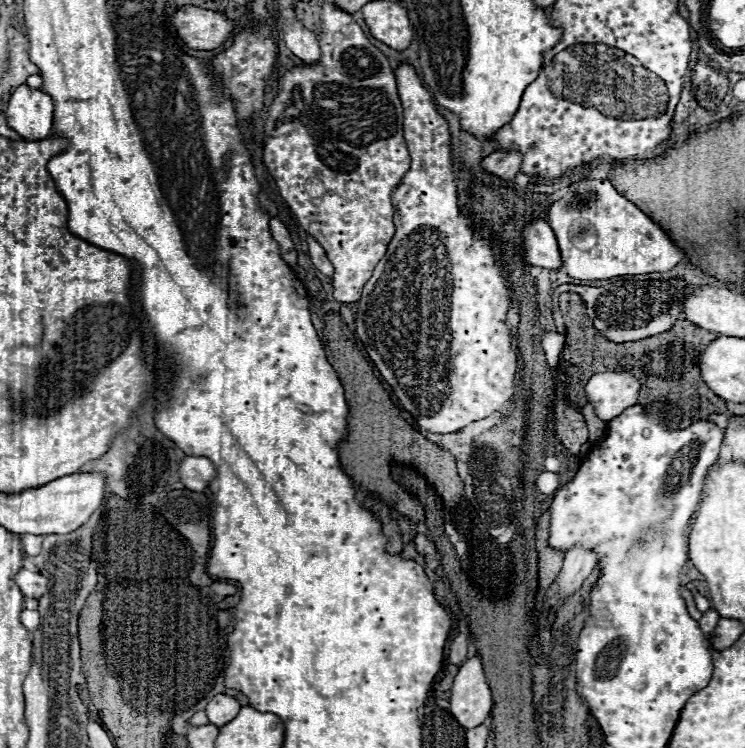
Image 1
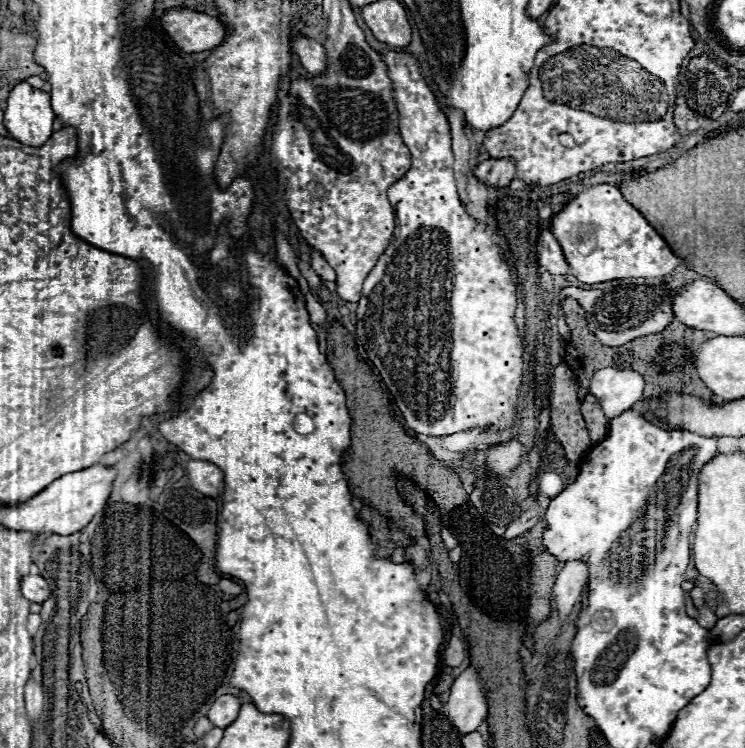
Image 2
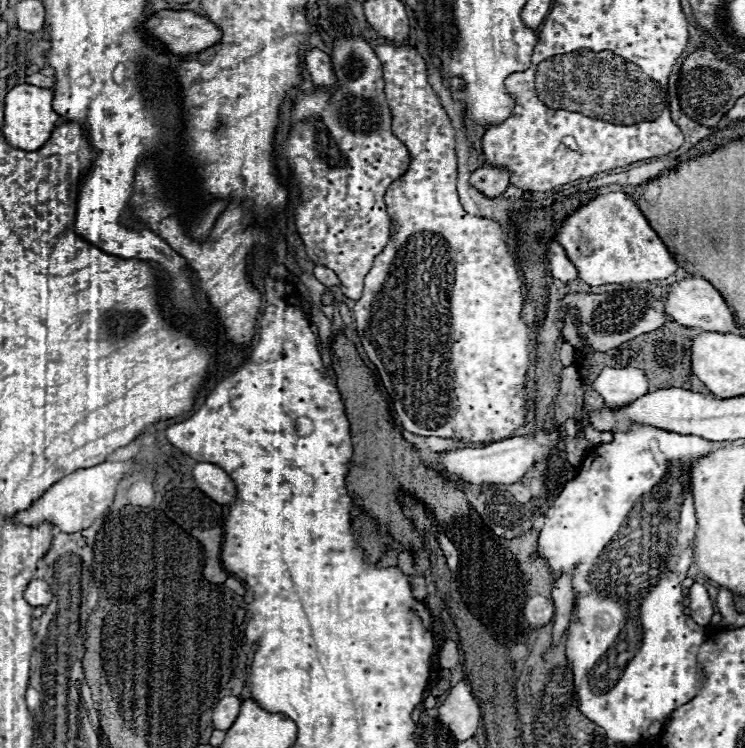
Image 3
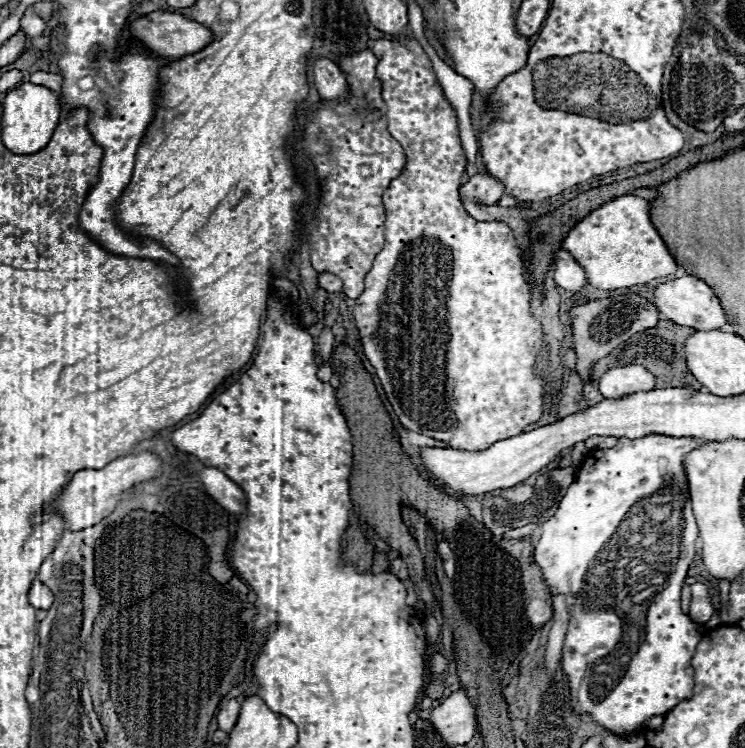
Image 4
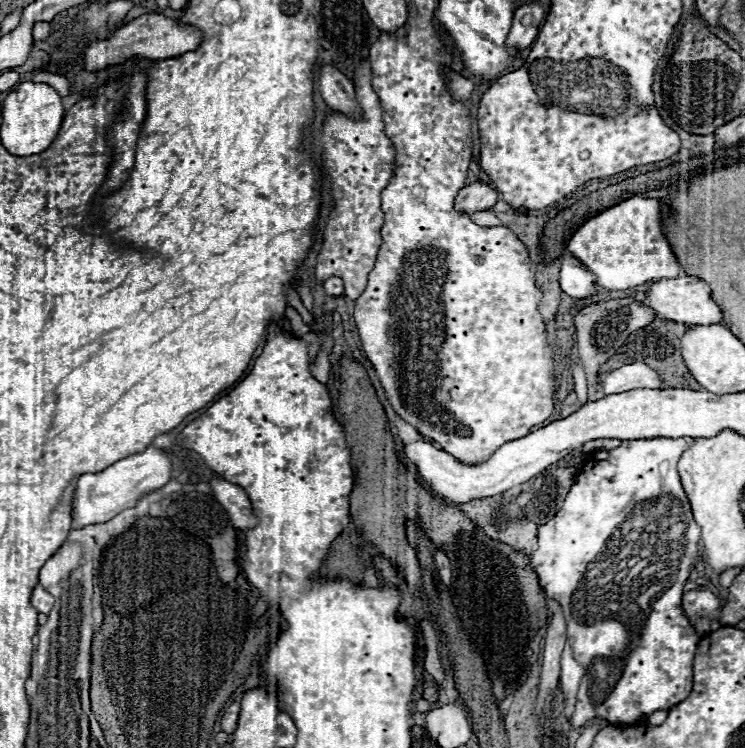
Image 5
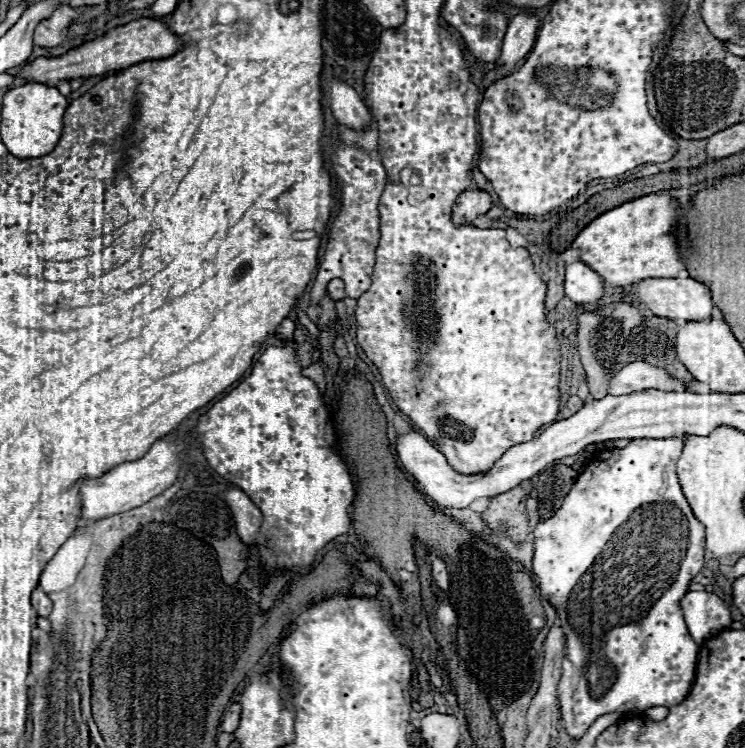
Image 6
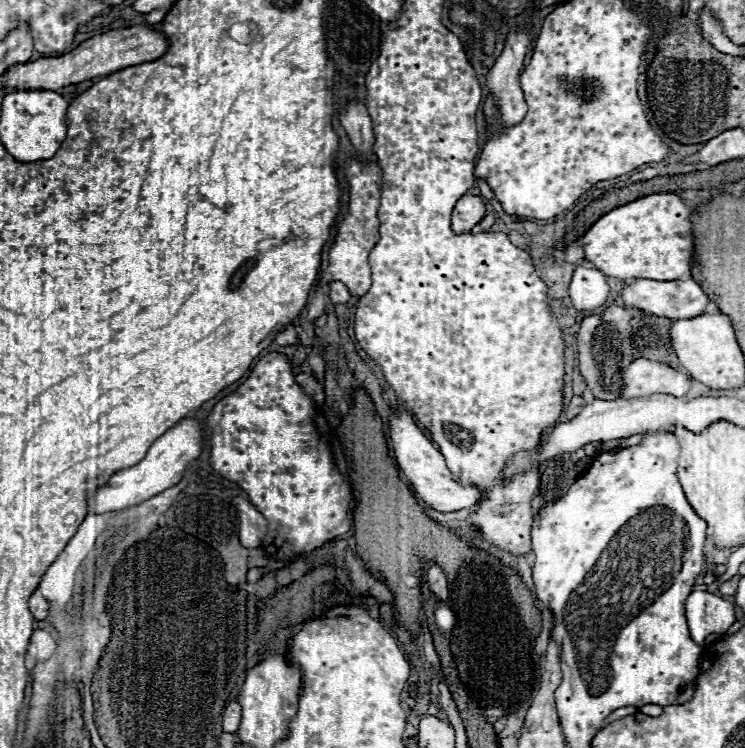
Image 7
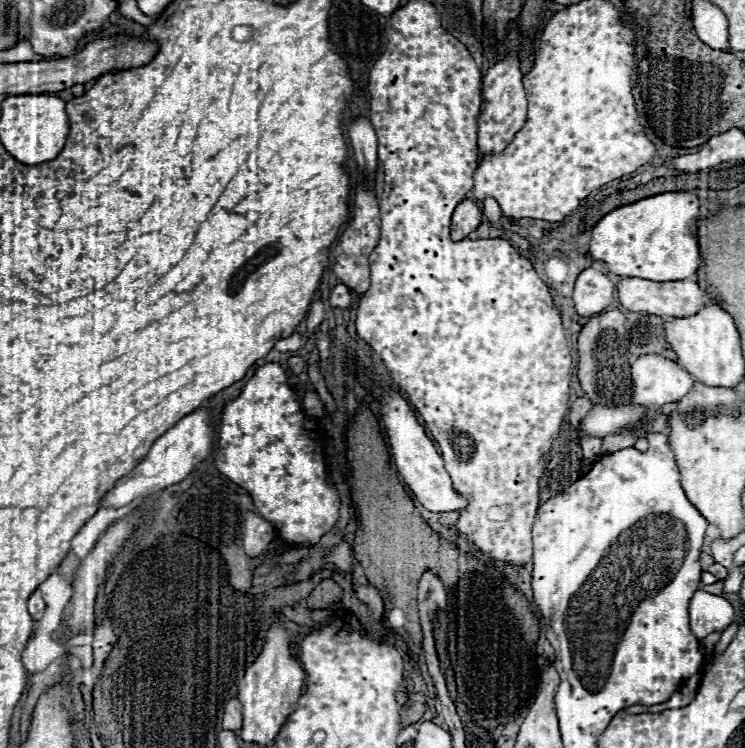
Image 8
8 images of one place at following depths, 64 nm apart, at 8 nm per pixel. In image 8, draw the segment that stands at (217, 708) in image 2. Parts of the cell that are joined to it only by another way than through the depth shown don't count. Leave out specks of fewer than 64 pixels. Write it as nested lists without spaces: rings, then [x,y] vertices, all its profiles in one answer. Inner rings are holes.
[[[232,698],[224,710],[224,720],[222,720],[222,728],[224,730],[240,730],[242,728],[242,712],[240,712],[240,702],[236,698]]]

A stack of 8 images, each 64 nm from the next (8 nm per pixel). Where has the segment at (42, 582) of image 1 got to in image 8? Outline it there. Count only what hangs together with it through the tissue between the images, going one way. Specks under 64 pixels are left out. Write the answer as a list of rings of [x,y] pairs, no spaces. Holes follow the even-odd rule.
[[[36,590],[32,596],[30,596],[30,600],[28,600],[28,612],[30,612],[30,616],[34,618],[34,620],[40,620],[46,610],[46,604],[44,604],[44,600],[42,600],[42,596],[40,596],[40,592]]]

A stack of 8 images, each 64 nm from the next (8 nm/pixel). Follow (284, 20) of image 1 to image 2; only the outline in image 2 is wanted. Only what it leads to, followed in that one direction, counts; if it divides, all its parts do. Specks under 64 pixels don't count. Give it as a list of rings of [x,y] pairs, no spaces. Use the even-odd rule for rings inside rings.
[[[296,36],[292,40],[292,50],[300,56],[300,62],[308,70],[310,76],[322,76],[326,70],[326,52],[324,48],[308,38]]]

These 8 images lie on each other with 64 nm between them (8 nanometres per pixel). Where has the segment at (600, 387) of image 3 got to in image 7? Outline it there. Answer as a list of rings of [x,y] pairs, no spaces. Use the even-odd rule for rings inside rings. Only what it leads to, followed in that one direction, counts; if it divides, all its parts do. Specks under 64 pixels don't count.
[[[638,358],[624,370],[624,398],[646,398],[652,394],[670,394],[686,396],[692,386],[692,378],[686,372],[680,372],[664,362]]]

